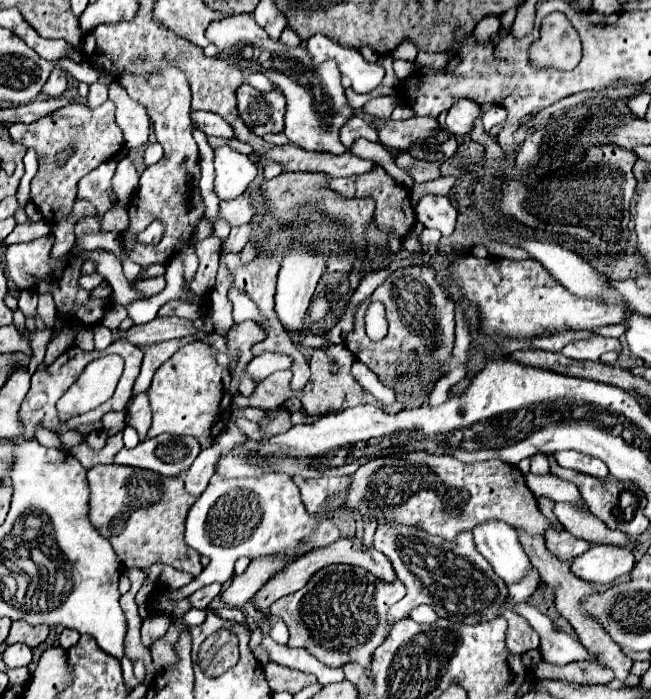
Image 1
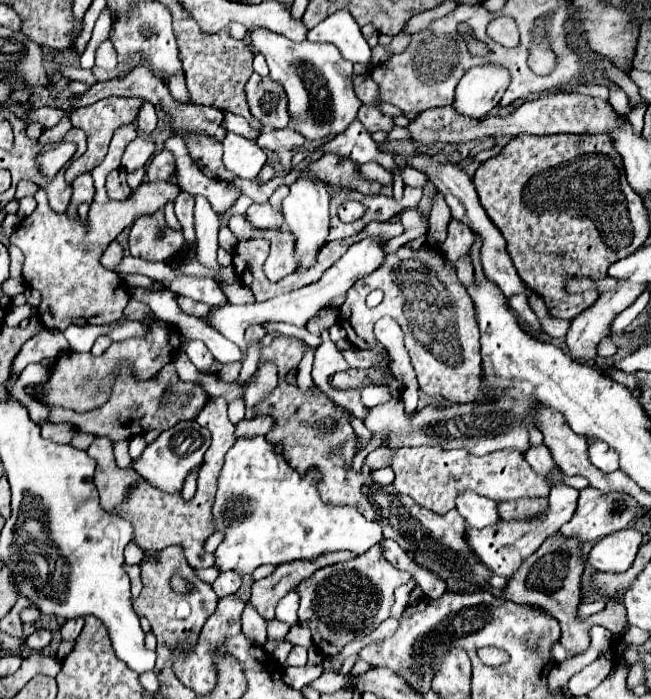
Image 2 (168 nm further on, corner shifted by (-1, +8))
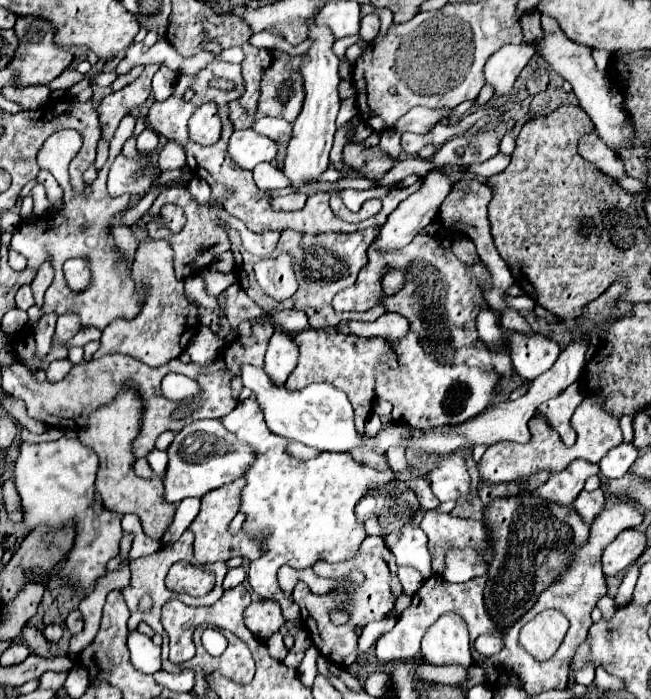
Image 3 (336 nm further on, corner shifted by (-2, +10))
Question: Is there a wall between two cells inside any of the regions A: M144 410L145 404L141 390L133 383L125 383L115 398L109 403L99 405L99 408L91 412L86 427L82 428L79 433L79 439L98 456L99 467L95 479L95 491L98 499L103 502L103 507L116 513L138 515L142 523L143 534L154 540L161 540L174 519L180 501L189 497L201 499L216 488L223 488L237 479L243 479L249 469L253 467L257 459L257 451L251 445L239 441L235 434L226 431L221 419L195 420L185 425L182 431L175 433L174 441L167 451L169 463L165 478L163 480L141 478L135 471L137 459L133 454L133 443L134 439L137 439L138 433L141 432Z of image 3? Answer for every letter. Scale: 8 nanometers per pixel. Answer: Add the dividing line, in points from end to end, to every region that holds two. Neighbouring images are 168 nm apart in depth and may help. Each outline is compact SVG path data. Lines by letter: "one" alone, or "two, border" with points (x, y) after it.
A: two, border (162, 480), (162, 498), (168, 503), (176, 505)

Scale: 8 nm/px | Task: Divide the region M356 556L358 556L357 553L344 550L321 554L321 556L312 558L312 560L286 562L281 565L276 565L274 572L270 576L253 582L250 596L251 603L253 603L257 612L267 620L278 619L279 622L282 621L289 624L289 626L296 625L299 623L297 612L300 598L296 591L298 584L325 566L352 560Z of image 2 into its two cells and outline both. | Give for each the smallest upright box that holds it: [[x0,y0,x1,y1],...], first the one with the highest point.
[[251,550,357,620],[275,588,299,626]]

